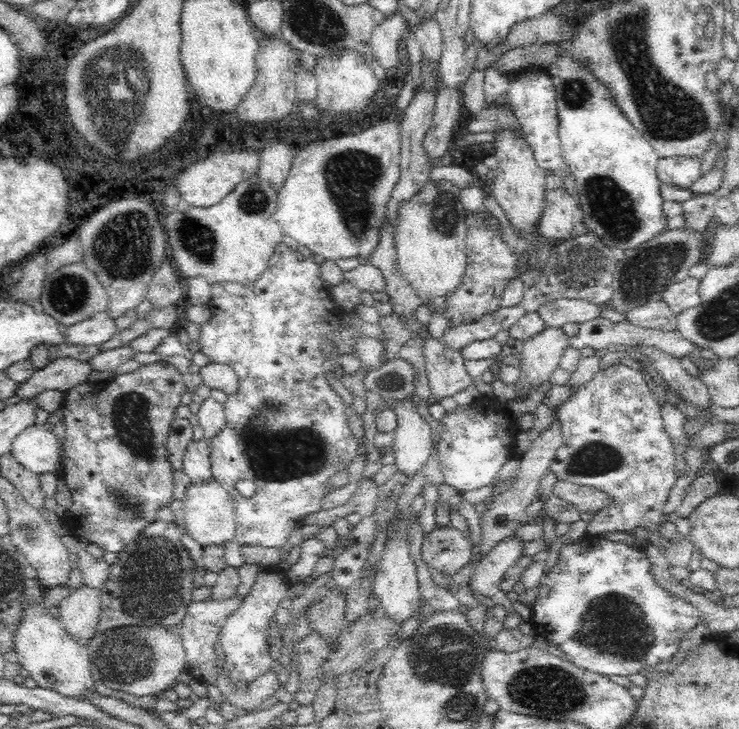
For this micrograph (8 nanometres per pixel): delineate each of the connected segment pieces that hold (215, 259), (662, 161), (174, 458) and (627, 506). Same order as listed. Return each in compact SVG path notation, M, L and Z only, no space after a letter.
M258 176L238 184L216 206L191 206L184 212L172 210L160 216L167 232L170 260L182 275L204 276L211 285L227 282L251 285L266 272L275 246L284 236L282 227L273 217L277 206L277 192Z
M659 158L658 179L661 184L689 189L702 175L702 162L698 158Z
M176 415L171 420L165 447L168 460L176 471L183 470L183 454L186 452L188 444L194 440L193 432L189 419Z
M618 362L598 371L590 382L574 389L572 395L555 409L562 427L562 446L552 458L549 470L558 480L591 486L610 495L606 509L598 510L588 526L588 534L600 536L603 532L626 532L632 534L639 526L658 526L665 522L662 508L670 489L677 482L674 447L664 429L660 404L648 389L641 371Z

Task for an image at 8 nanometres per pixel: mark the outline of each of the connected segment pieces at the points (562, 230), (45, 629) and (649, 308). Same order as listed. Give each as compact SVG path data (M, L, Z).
M565 188L546 190L546 203L537 222L537 232L555 243L571 236L574 214L580 213L579 198L569 195Z
M25 596L19 599L24 605L24 616L14 634L14 655L18 664L28 671L28 674L38 687L52 689L70 698L84 699L87 694L95 691L95 681L92 675L87 647L71 638L61 620L49 610L43 602L33 604Z
M662 299L648 301L642 306L636 306L624 312L626 320L642 328L668 331L677 330L677 316L671 311L668 303Z

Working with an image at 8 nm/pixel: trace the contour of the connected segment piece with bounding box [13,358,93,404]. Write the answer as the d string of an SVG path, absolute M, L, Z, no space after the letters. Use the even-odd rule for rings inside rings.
M74 358L51 360L46 366L34 371L28 380L18 383L13 395L18 398L19 404L22 404L22 398L32 401L37 394L45 390L67 392L77 384L89 382L88 375L92 371L89 361Z

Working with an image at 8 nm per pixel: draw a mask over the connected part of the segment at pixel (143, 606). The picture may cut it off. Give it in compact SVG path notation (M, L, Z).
M157 519L124 545L117 554L118 560L109 565L109 574L103 582L98 632L124 626L161 626L179 636L197 583L194 574L196 563L181 538L178 522Z

